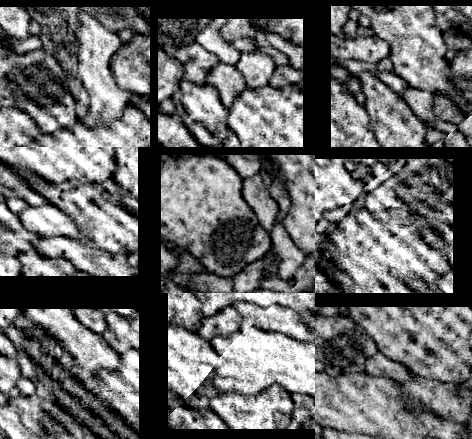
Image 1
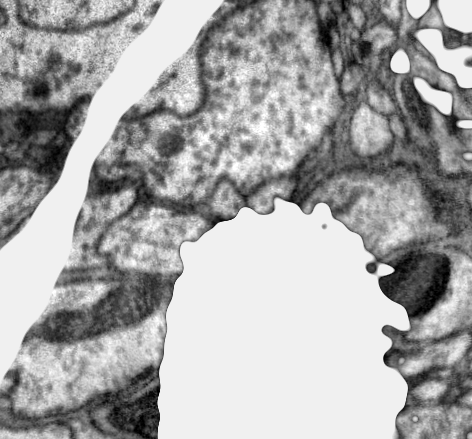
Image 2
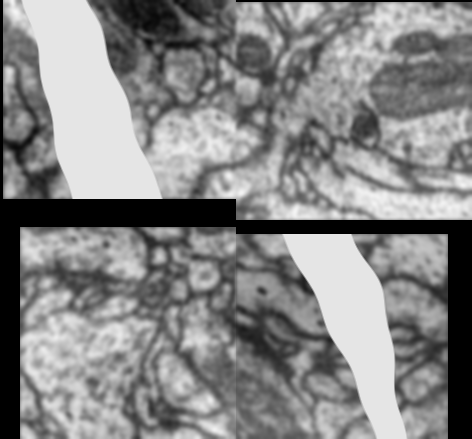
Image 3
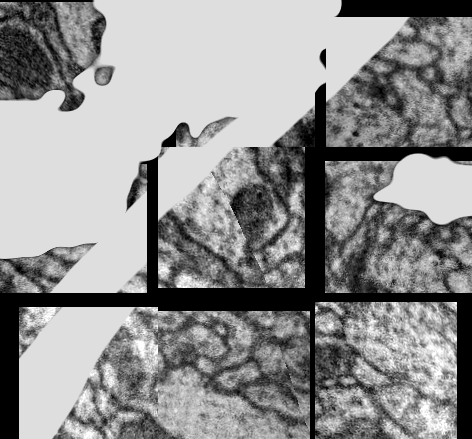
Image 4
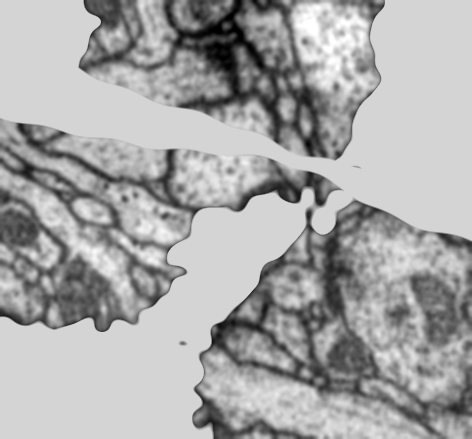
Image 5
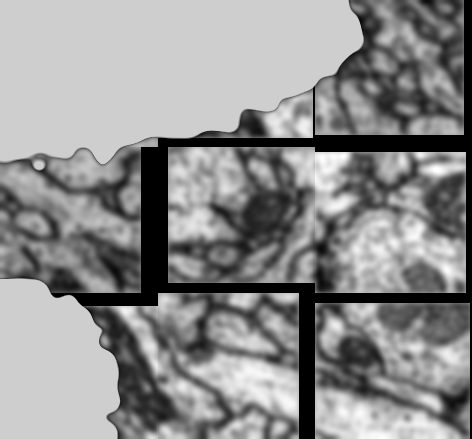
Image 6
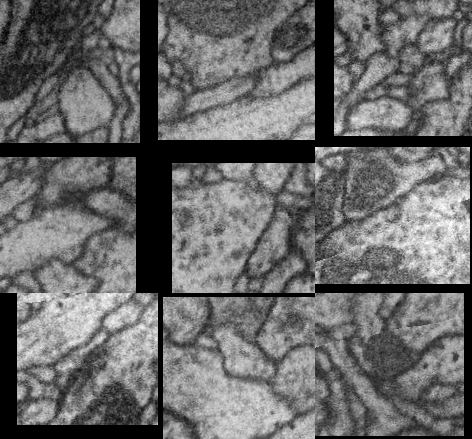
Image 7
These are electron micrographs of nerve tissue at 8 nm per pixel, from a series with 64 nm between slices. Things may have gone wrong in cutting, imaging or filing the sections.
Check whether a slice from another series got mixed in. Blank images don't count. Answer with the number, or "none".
2

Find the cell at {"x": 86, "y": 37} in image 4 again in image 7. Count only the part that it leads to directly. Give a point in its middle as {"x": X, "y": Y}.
{"x": 243, "y": 359}

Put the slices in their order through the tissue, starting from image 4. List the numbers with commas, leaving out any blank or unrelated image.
4, 1, 5, 6, 7, 3

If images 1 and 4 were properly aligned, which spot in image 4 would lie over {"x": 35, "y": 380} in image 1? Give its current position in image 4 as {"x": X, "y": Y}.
{"x": 117, "y": 398}

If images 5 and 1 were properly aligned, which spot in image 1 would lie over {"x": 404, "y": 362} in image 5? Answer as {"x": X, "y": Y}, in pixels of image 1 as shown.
{"x": 410, "y": 345}

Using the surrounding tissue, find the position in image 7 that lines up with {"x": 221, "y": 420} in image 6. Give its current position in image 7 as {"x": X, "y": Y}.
{"x": 87, "y": 270}

